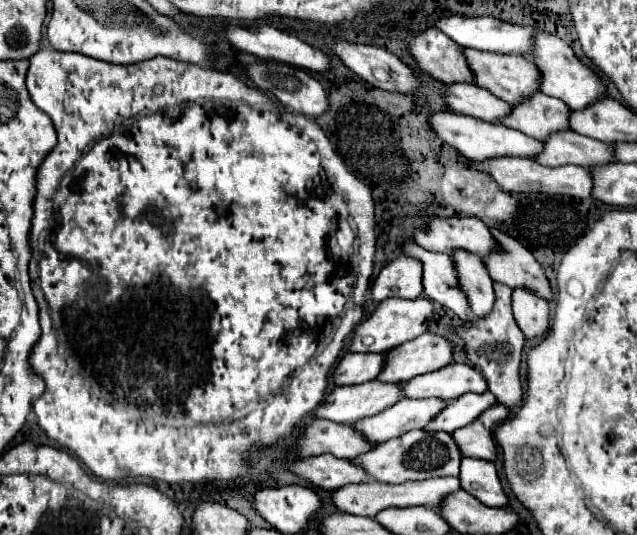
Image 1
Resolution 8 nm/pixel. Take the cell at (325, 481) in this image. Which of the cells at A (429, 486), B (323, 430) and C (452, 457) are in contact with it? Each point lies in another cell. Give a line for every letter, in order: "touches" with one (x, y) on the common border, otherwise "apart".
A: touches (351, 483)
B: touches (327, 453)
C: touches (363, 468)

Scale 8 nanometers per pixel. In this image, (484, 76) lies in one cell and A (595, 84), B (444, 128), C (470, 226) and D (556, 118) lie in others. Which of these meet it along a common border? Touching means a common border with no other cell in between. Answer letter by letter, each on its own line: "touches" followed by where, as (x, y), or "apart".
A: touches (540, 72)
B: apart
C: apart
D: touches (527, 100)

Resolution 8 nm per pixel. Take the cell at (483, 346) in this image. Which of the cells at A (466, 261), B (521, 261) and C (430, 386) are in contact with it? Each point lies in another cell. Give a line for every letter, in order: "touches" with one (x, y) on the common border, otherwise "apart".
A: touches (493, 304)
B: touches (504, 284)
C: touches (482, 374)

